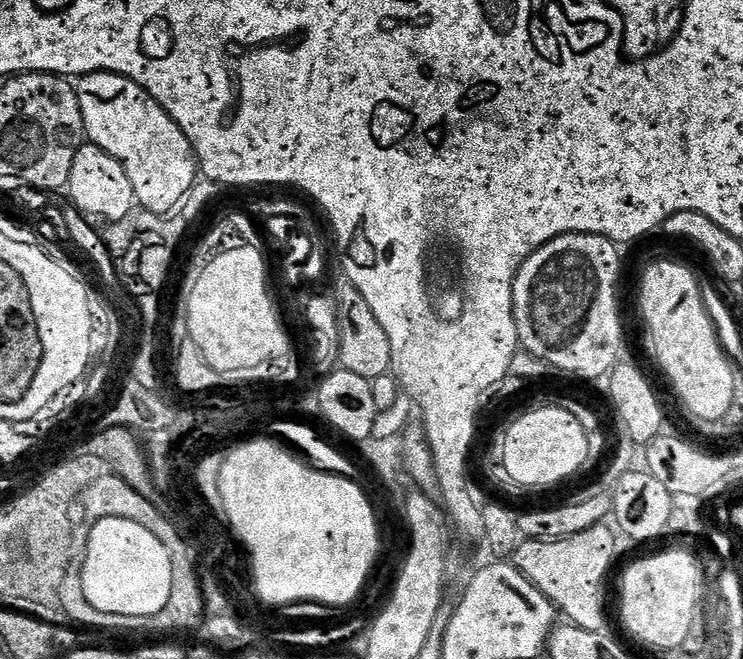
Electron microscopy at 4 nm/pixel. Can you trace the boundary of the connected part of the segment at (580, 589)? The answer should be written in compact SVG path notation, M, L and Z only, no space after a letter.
M602 523L590 530L582 530L582 534L574 534L574 538L562 538L558 542L526 540L518 546L514 557L516 569L527 580L534 582L534 586L538 586L538 590L542 590L542 594L546 594L548 601L563 615L565 612L571 623L582 630L599 633L603 633L608 624L607 618L604 617L604 583L608 580L608 571L611 570L612 559L616 556L617 533L608 527L607 523Z

